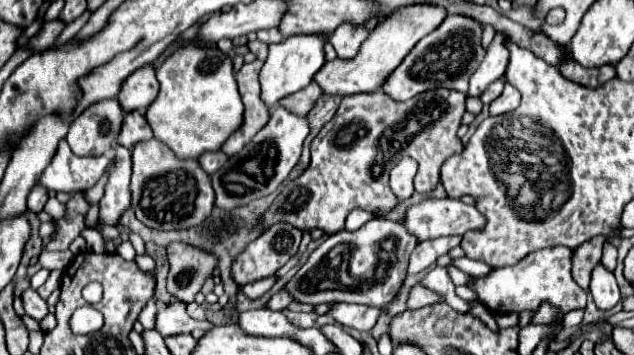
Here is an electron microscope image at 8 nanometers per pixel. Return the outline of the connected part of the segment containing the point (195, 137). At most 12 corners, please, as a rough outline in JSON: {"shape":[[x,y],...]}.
{"shape":[[183,46],[147,108],[177,158],[221,150],[243,124],[233,62]]}

